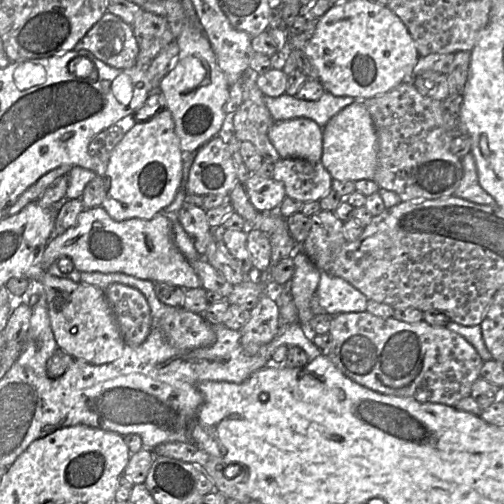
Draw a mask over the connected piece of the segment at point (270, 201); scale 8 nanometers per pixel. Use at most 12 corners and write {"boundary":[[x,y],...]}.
{"boundary":[[251,173],[244,187],[259,212],[280,207],[283,184]]}

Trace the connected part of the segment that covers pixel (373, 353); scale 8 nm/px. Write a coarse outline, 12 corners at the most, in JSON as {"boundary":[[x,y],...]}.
{"boundary":[[332,317],[322,353],[373,391],[454,406],[484,363],[425,320]]}

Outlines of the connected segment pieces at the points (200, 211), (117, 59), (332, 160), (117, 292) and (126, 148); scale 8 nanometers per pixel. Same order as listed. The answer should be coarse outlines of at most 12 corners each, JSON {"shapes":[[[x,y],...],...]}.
{"shapes":[[[184,200],[177,220],[205,258],[211,229],[202,207]],[[106,11],[74,49],[111,67],[136,65],[132,25]],[[355,101],[325,124],[335,180],[374,180],[377,133]],[[121,283],[104,293],[125,345],[142,344],[152,328],[139,290]],[[171,112],[134,121],[113,149],[101,207],[150,220],[181,186]]]}

